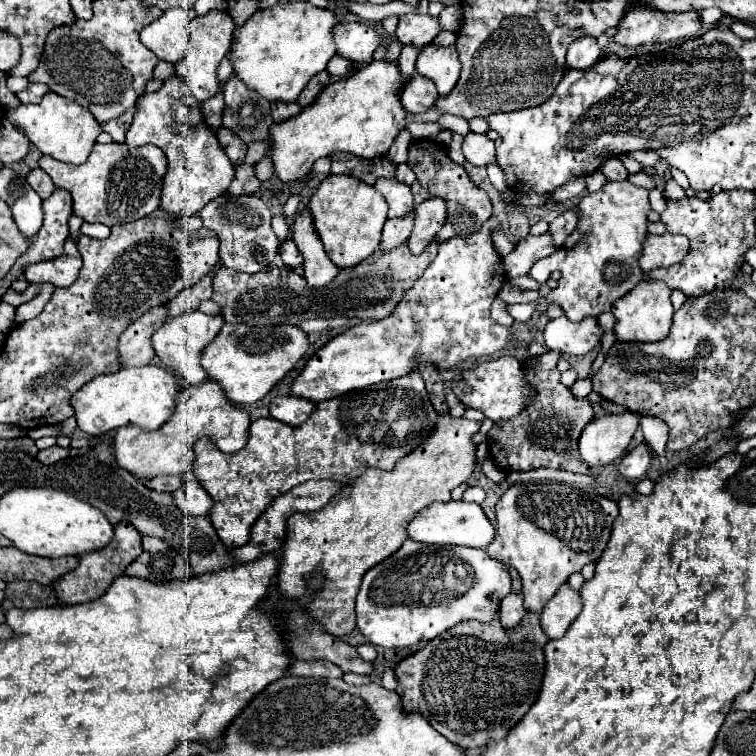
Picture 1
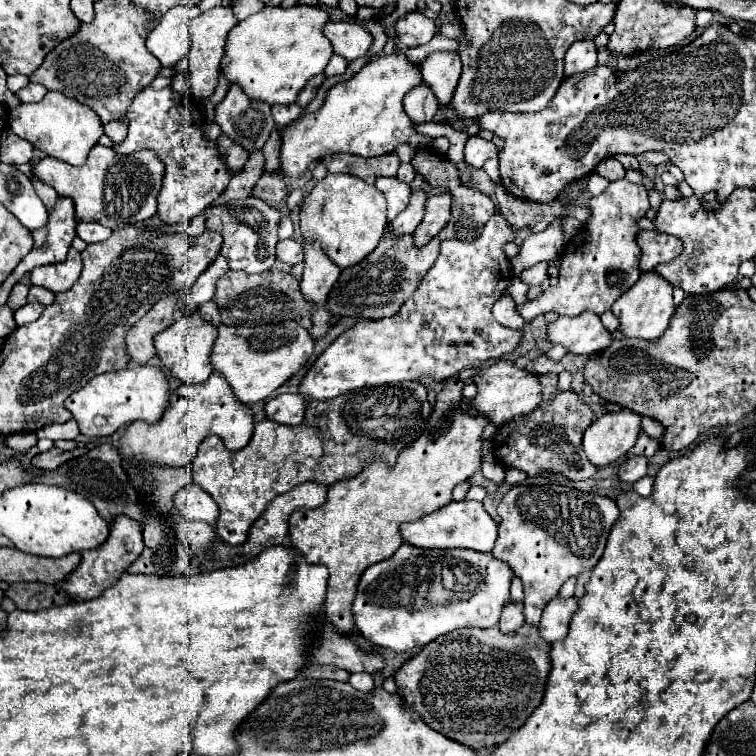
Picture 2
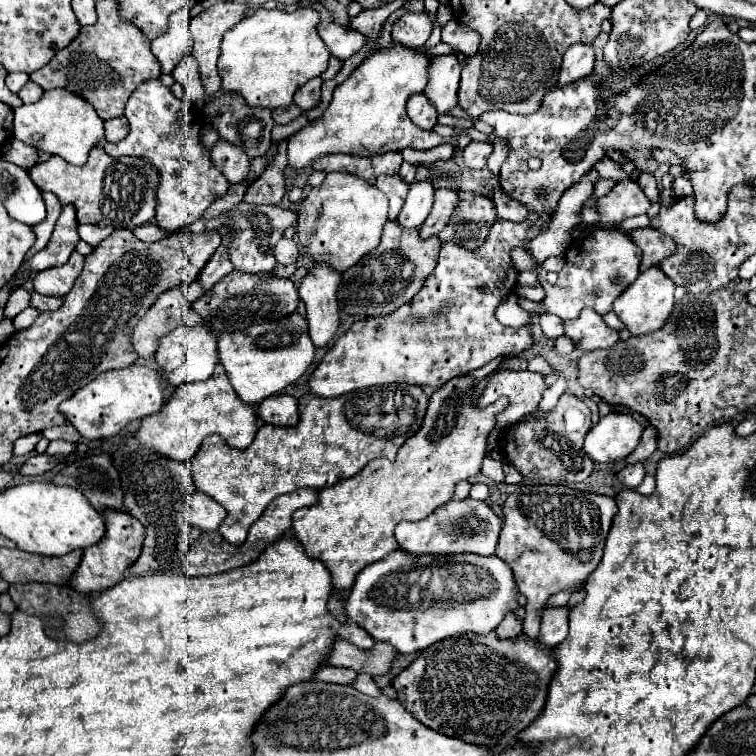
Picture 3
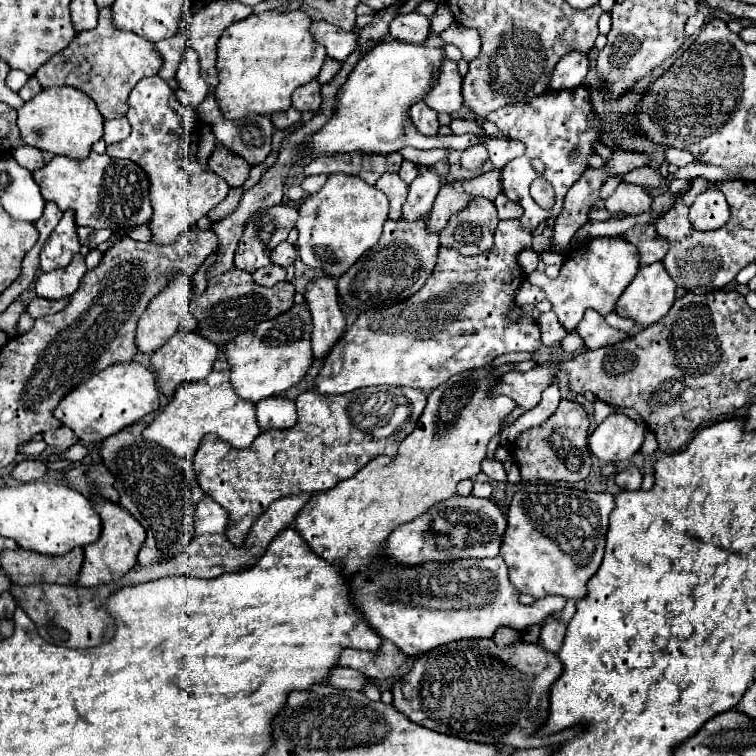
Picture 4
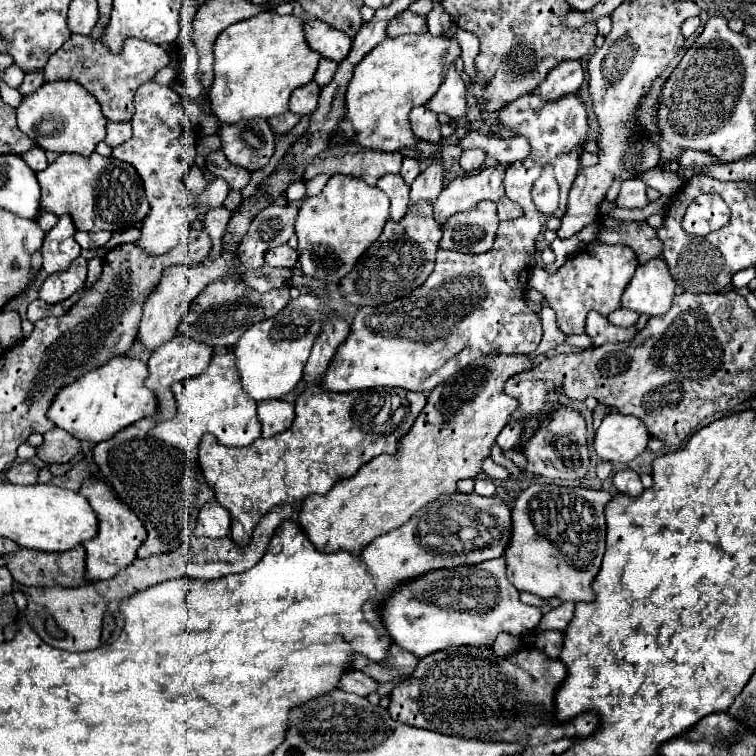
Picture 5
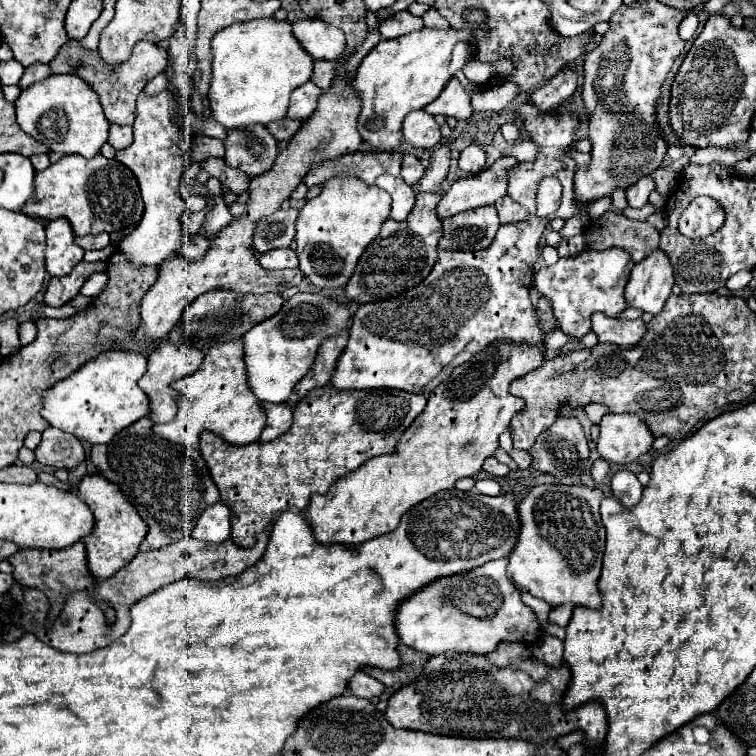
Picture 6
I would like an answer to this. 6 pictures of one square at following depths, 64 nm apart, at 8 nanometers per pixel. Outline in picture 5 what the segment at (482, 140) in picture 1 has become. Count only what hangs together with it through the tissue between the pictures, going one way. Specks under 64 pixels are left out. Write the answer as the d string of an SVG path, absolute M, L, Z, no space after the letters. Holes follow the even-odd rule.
M464 150L460 156L460 166L468 172L474 172L474 170L482 168L484 158L486 158L484 150Z

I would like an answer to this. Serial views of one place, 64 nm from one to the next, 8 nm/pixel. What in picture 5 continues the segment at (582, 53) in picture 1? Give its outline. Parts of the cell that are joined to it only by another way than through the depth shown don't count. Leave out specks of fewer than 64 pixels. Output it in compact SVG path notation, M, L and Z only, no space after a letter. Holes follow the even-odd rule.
M564 60L552 68L546 80L540 84L542 100L556 100L564 94L578 92L584 82L584 68L580 60Z

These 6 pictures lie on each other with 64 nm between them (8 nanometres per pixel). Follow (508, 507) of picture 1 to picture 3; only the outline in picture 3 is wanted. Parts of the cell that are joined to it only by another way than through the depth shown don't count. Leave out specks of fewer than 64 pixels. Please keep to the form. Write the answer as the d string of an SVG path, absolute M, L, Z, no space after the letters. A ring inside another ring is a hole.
M522 484L506 498L502 512L504 522L496 556L510 564L520 592L528 598L524 606L524 632L530 638L536 638L540 628L540 610L548 598L562 588L574 592L602 560L604 542L618 506L608 496L580 492L570 486Z

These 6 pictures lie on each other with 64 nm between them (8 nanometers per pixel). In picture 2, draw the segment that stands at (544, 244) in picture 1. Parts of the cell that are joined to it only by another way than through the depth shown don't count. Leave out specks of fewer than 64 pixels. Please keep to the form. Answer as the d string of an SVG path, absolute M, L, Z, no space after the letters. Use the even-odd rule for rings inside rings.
M554 220L544 232L530 234L522 244L520 252L514 258L508 258L512 274L522 274L526 268L552 260L564 252L564 238L562 238L562 226L560 220Z

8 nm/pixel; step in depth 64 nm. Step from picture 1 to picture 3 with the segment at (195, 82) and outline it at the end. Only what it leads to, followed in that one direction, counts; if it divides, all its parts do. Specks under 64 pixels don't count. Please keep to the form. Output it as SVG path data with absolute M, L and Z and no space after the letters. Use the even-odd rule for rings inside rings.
M236 2L216 4L208 10L202 10L190 24L194 48L192 56L198 62L200 80L206 94L214 94L220 90L220 76L216 70L216 62L220 56L222 36L246 16L246 6Z

